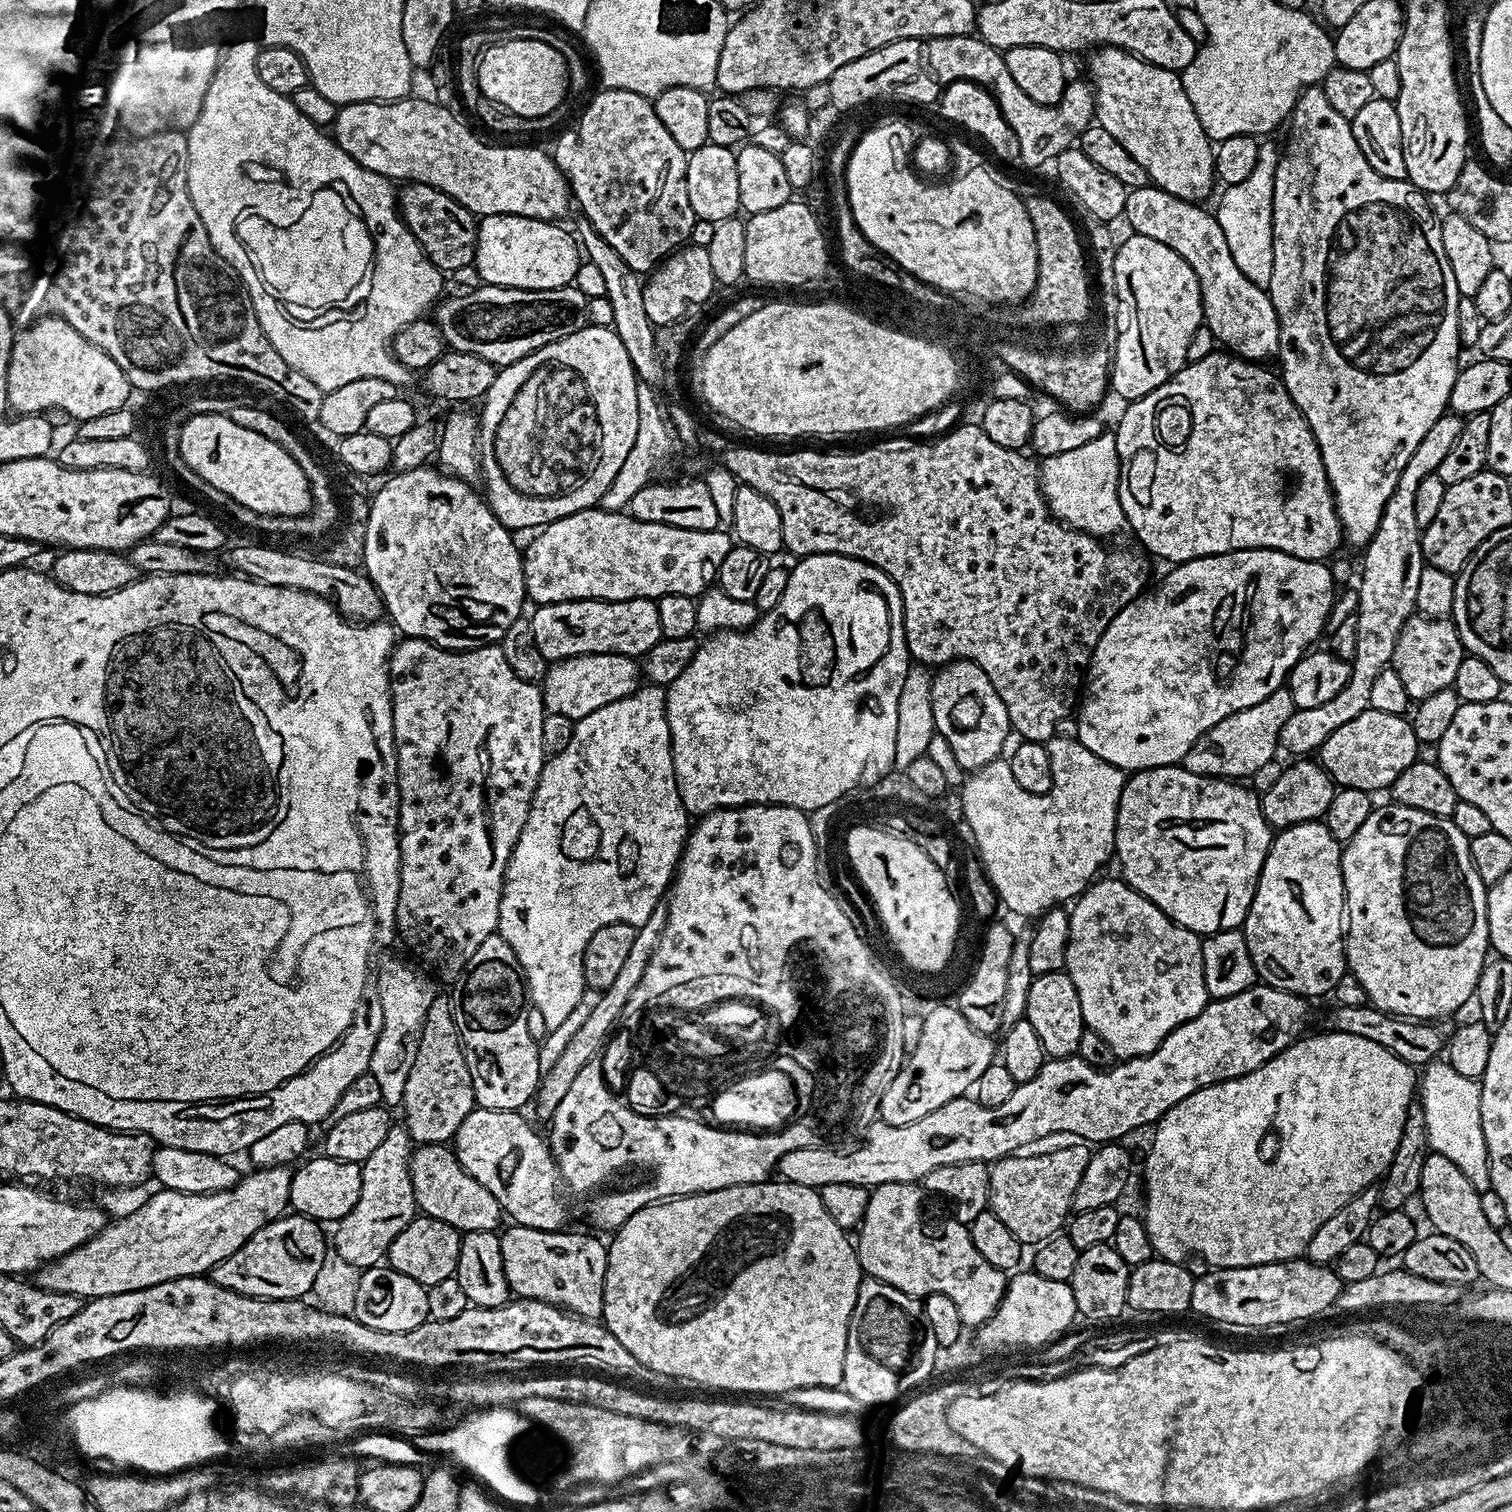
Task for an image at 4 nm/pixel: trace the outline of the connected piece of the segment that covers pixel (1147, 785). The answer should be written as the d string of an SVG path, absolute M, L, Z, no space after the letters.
M1167 764L1166 766L1158 766L1157 768L1142 768L1133 771L1131 775L1124 781L1124 789L1121 792L1121 798L1117 806L1117 822L1116 822L1116 847L1114 849L1114 860L1115 863L1120 863L1119 875L1122 877L1124 883L1128 884L1138 894L1142 894L1150 902L1154 902L1154 906L1161 908L1166 915L1169 916L1178 926L1182 926L1186 930L1191 932L1197 932L1200 937L1212 936L1215 932L1235 932L1243 925L1246 914L1250 910L1250 902L1254 898L1254 890L1258 886L1258 878L1262 874L1262 866L1266 862L1266 854L1270 850L1272 845L1272 838L1274 830L1266 822L1266 818L1262 814L1262 806L1260 805L1260 796L1257 795L1251 787L1243 788L1243 783L1237 782L1235 779L1217 779L1215 776L1199 776L1198 774L1192 774L1189 770L1181 767L1180 764Z

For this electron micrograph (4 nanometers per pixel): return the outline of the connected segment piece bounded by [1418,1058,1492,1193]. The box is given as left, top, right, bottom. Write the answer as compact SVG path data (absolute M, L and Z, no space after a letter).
M1437 1058L1423 1069L1424 1077L1420 1080L1418 1102L1426 1114L1426 1134L1428 1147L1432 1152L1450 1158L1458 1170L1470 1178L1477 1192L1491 1189L1490 1166L1486 1138L1482 1134L1480 1121L1480 1086L1477 1081L1466 1078L1448 1064L1447 1059Z

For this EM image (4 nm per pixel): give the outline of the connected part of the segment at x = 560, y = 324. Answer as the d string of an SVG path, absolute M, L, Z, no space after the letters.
M481 283L479 287L465 296L441 299L435 305L435 324L451 351L474 354L503 366L542 350L542 346L550 346L550 342L558 342L558 338L566 338L566 334L578 334L589 325L588 296L575 286L526 290Z

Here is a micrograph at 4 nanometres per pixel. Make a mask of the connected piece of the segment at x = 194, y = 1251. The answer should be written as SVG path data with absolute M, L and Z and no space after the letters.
M291 1167L256 1168L241 1175L240 1181L230 1190L210 1194L186 1194L178 1190L156 1190L145 1204L125 1214L121 1220L105 1223L104 1229L82 1246L70 1250L70 1254L51 1260L35 1273L34 1282L40 1288L62 1294L74 1294L81 1298L113 1296L134 1290L146 1290L146 1286L158 1286L174 1278L202 1276L211 1273L234 1250L238 1250L262 1226L285 1215L289 1207Z

